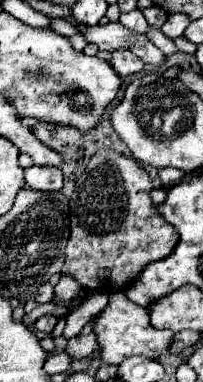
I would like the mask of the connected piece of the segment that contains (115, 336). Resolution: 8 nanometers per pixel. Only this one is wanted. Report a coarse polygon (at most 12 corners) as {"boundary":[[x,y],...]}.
{"boundary":[[123,291],[95,319],[103,363],[169,353],[175,333]]}

